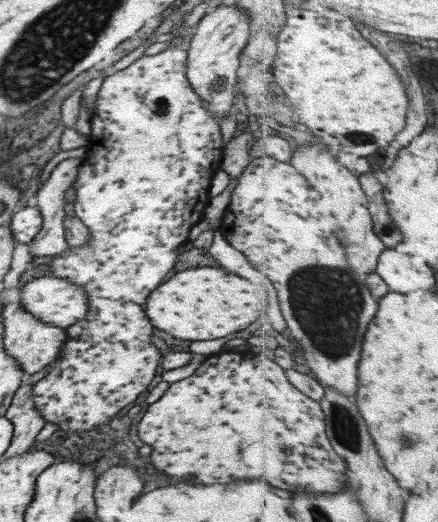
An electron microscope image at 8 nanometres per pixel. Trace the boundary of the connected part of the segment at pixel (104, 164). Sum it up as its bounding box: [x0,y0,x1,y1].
[31,22,224,433]

